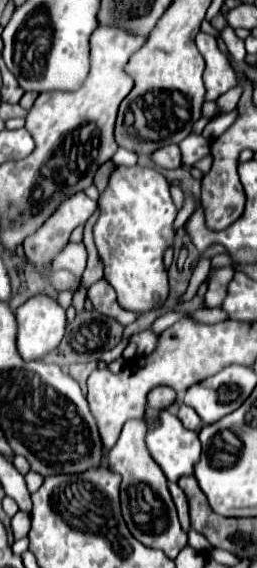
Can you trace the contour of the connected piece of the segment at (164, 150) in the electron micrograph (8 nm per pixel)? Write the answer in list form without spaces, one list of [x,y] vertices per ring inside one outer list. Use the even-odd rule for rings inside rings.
[[[179,145],[161,147],[161,151],[153,153],[153,161],[159,167],[165,167],[165,169],[177,169],[177,167],[181,167],[181,149],[179,149]]]

